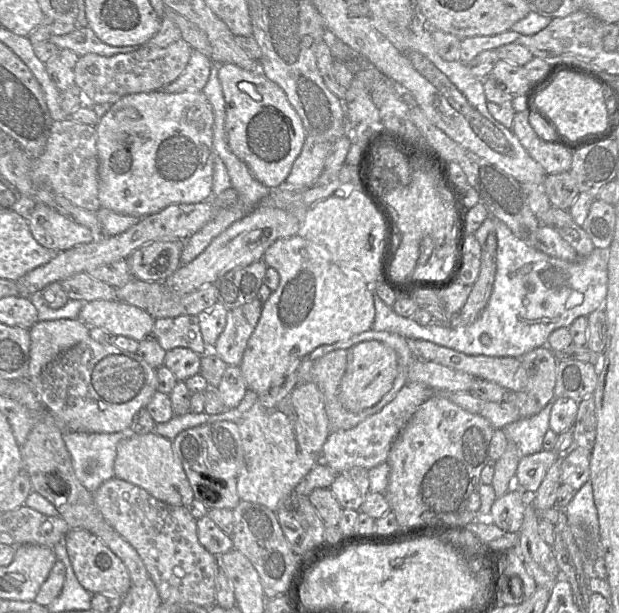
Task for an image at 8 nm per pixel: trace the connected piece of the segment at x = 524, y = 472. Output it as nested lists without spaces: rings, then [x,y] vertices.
[[[541,450],[532,455],[521,456],[515,474],[514,485],[526,494],[535,494],[547,471],[559,455],[552,450]]]

